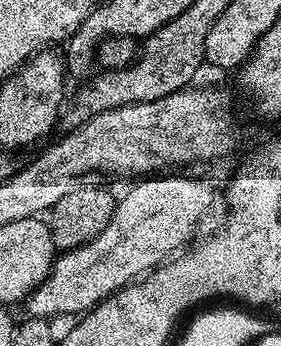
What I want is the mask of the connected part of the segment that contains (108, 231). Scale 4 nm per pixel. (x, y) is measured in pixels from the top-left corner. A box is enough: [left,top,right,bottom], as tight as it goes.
[25,173,211,321]

